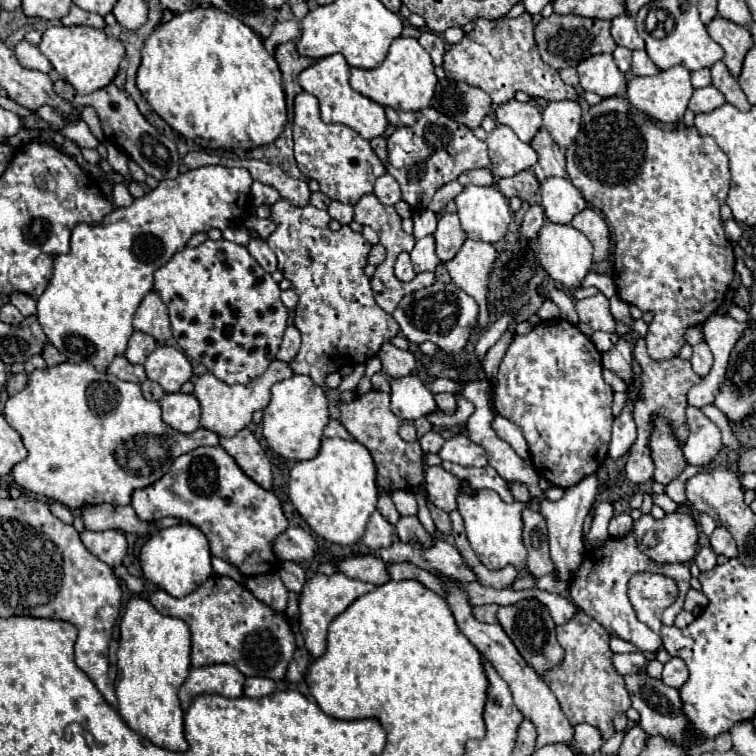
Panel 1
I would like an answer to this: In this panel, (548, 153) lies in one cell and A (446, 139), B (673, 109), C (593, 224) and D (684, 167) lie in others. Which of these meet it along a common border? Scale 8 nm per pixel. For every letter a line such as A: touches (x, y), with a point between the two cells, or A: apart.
A: apart
B: apart
C: apart
D: touches (566, 162)

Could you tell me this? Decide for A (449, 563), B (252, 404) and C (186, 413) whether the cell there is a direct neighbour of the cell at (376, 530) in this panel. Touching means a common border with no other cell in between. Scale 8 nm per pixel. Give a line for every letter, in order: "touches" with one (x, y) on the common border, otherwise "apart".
A: touches (385, 547)
B: apart
C: apart

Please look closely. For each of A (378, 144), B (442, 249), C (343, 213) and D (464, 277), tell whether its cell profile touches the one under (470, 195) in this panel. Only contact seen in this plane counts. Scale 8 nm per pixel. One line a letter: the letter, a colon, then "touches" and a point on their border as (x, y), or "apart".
A: apart
B: touches (461, 225)
C: apart
D: touches (480, 241)

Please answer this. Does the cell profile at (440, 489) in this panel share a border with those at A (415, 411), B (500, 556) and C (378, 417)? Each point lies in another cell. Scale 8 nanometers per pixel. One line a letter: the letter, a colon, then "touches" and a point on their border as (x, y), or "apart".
A: apart
B: touches (456, 501)
C: touches (423, 478)

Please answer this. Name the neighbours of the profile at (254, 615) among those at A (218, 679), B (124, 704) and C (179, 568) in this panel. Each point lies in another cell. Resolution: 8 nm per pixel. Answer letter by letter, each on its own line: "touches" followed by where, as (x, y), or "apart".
A: touches (221, 663)
B: touches (175, 617)
C: touches (184, 595)

